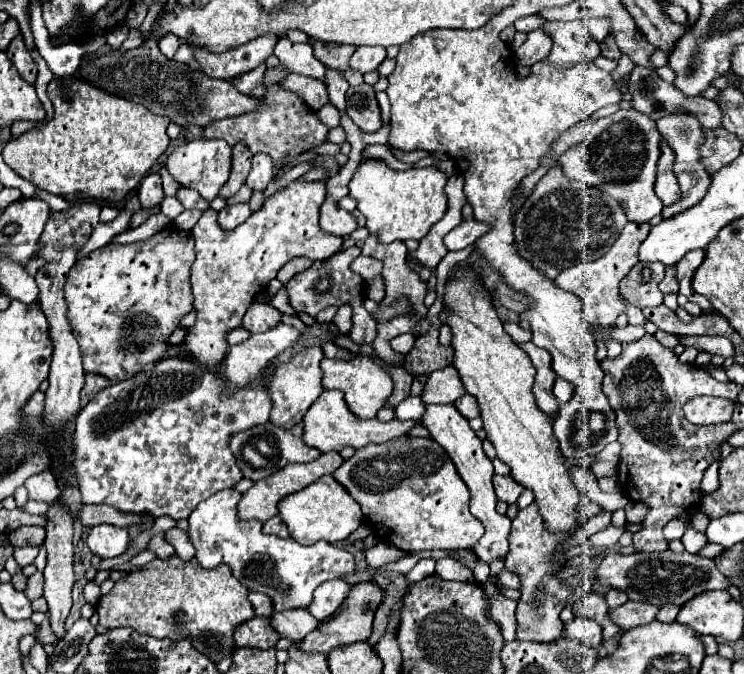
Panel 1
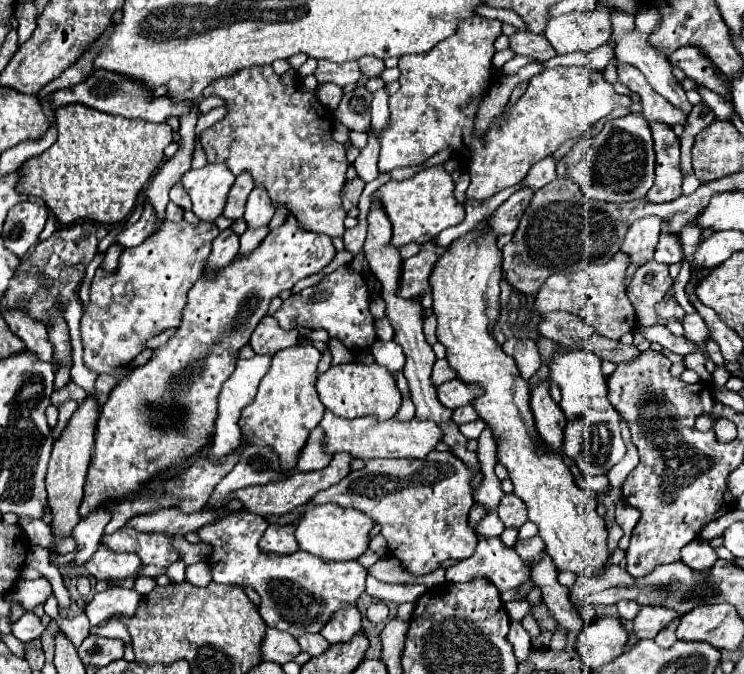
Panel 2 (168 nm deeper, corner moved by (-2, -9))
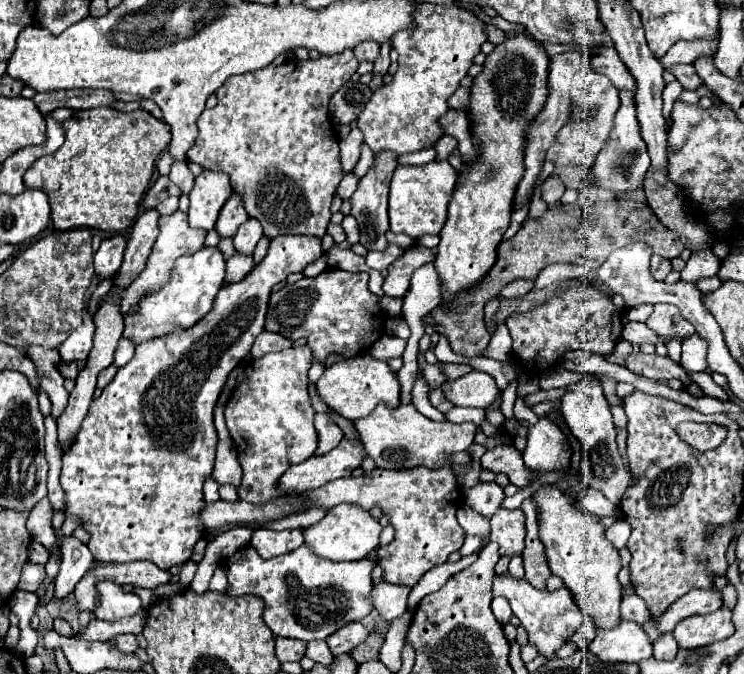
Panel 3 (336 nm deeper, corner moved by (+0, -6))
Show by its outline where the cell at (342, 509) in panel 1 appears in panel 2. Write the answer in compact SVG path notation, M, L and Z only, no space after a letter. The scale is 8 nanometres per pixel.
M334 503L310 505L302 519L294 525L300 549L318 555L322 561L352 561L358 559L370 543L370 529L374 521L356 509L344 509Z

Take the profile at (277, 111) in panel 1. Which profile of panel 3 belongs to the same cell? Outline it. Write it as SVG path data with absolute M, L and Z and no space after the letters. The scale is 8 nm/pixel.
M352 50L344 52L344 54L338 54L338 56L320 56L318 60L306 60L306 62L300 62L300 60L288 60L280 66L274 66L274 64L268 64L264 70L258 70L258 72L248 72L248 74L240 74L240 76L232 76L228 78L228 82L224 82L218 90L216 90L216 96L218 96L218 104L214 108L206 108L200 116L198 116L198 138L196 138L196 144L188 150L188 160L190 162L196 162L208 170L222 170L222 172L228 172L230 176L230 184L232 188L242 196L244 200L244 206L246 206L246 212L252 216L252 218L258 218L262 228L264 228L264 234L268 238L276 238L280 234L314 234L314 236L324 236L326 234L326 228L330 224L330 206L332 206L332 196L340 184L340 180L344 178L344 172L342 172L342 162L340 162L340 148L338 148L338 138L336 138L336 132L334 132L334 124L332 124L332 118L330 118L330 112L328 112L328 102L330 102L330 96L340 90L340 86L344 82L350 80L350 76L358 70L358 62L356 62L356 56Z

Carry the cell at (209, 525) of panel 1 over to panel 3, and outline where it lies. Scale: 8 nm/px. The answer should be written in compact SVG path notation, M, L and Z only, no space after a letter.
M250 544L240 548L236 554L226 558L226 578L230 582L228 594L242 596L242 594L254 594L264 600L264 622L274 632L274 636L284 638L296 638L296 640L326 640L334 630L348 622L360 622L374 606L368 598L372 588L372 568L374 562L370 560L354 560L354 562L328 562L322 558L316 558L308 546L300 546L290 554L264 560Z

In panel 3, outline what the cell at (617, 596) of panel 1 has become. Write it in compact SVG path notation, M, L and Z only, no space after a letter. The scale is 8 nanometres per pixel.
M628 594L628 596L622 598L620 614L622 614L622 618L632 620L636 624L644 624L644 622L648 622L652 618L652 614L646 608L646 602L640 600L636 594Z

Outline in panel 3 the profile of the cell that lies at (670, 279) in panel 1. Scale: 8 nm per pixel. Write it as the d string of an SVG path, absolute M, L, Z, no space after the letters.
M656 304L654 312L650 314L650 318L646 320L648 328L656 330L656 334L664 336L666 340L670 340L672 336L690 336L694 332L694 326L680 316L680 312L676 310L676 306L672 304Z

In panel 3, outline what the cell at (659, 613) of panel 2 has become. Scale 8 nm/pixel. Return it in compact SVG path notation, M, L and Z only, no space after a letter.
M690 590L678 598L664 614L654 616L652 622L658 632L672 632L674 626L694 614L710 614L722 606L722 592L718 590Z

